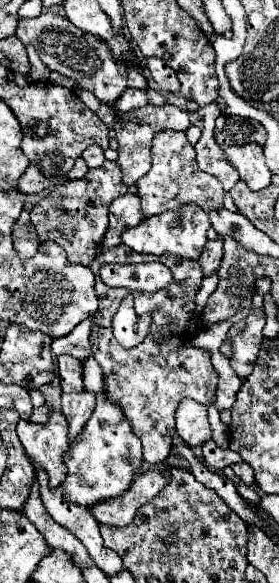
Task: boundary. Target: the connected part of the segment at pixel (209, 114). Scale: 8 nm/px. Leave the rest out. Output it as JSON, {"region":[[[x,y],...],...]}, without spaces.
{"region":[[[212,102],[212,104],[204,106],[204,108],[198,108],[198,114],[204,116],[202,136],[200,136],[200,140],[196,142],[196,146],[194,146],[194,148],[196,148],[198,166],[200,166],[204,172],[216,176],[216,178],[220,180],[222,188],[224,188],[226,192],[230,192],[232,186],[240,180],[240,176],[238,176],[238,172],[226,162],[226,156],[222,154],[222,148],[220,148],[220,146],[216,144],[216,140],[214,140],[214,120],[216,120],[222,112],[220,112],[218,104]]]}

